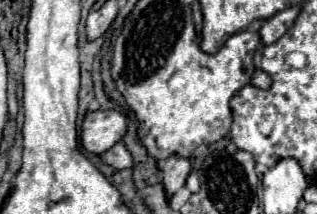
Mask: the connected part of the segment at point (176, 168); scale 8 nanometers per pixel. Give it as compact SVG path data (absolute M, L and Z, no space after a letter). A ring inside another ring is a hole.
M168 158L166 162L160 164L162 186L164 186L164 192L168 198L172 198L184 186L190 168L192 168L192 164L188 158Z

